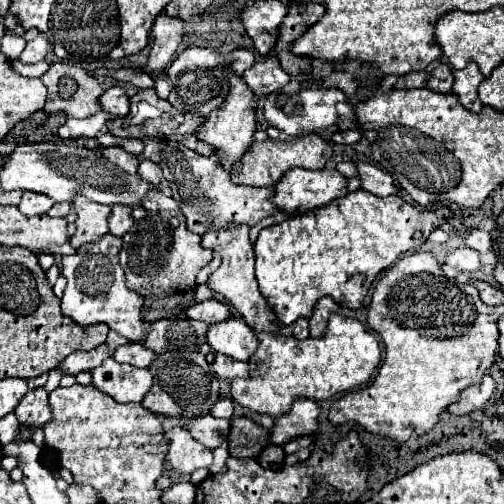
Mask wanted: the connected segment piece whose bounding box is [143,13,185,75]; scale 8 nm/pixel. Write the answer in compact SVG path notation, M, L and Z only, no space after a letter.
M161 13L155 19L155 25L153 25L155 43L151 47L151 55L149 55L149 61L147 61L147 67L143 73L149 73L149 75L159 73L171 63L171 59L175 57L175 51L181 43L183 27L185 27L185 23L179 23L177 19L167 17L165 13Z

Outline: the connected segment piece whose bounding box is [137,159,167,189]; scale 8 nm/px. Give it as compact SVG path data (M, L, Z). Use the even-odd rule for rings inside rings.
M143 159L143 161L139 163L137 173L139 173L143 179L151 181L157 189L165 189L165 187L167 187L167 181L165 181L165 177L163 177L163 173L161 173L161 167L159 167L157 163L149 161L149 159Z

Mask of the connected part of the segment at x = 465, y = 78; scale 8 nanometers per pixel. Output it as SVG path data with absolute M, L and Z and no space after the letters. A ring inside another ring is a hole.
M469 63L465 69L455 69L455 83L453 93L459 97L459 103L469 109L471 113L479 113L483 109L483 103L477 97L477 87L483 81L483 75L475 63Z

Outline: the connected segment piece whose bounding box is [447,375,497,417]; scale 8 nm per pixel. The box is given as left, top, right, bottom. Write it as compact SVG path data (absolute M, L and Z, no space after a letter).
M491 375L483 377L483 381L479 385L471 385L471 389L465 389L463 391L463 397L459 399L459 403L449 405L447 411L451 415L457 415L459 417L459 415L469 415L469 413L481 409L491 399L491 395L495 391L495 385L497 383L495 383L495 379Z

